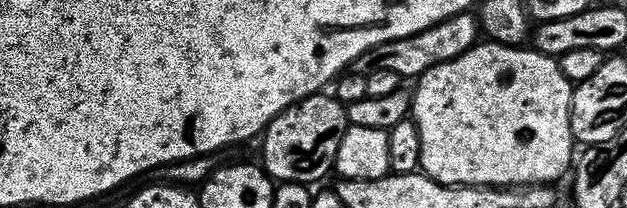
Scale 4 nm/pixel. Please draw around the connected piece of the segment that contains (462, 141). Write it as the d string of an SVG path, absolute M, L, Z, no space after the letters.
M480 41L460 56L436 63L415 80L410 118L418 129L419 170L423 174L445 185L471 185L476 179L476 165L492 161L492 155L488 153L500 153L502 159L502 155L510 155L510 143L516 143L520 133L536 133L536 129L544 129L544 149L560 149L558 157L574 153L570 129L573 84L569 83L553 56L543 55L535 49L524 49L520 45Z

